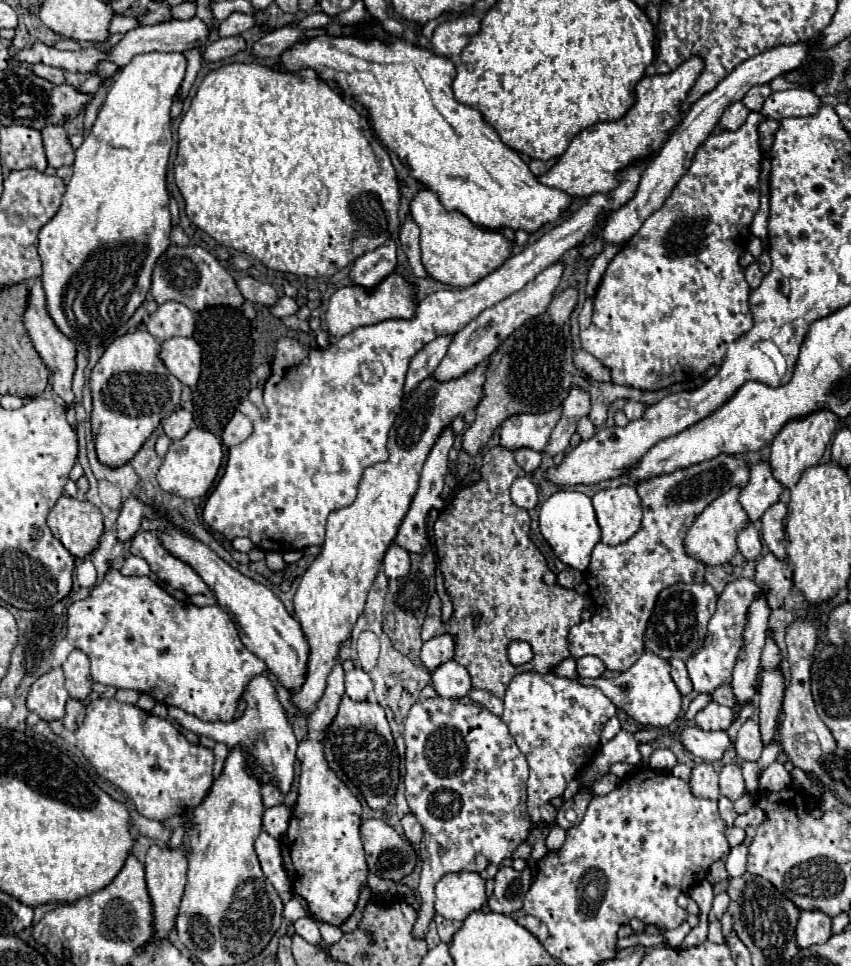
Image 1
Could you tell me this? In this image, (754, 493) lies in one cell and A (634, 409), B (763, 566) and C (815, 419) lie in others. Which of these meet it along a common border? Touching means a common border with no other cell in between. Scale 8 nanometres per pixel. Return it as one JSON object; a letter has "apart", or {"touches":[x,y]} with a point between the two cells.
{"A":"apart","B":"apart","C":{"touches":[774,475]}}

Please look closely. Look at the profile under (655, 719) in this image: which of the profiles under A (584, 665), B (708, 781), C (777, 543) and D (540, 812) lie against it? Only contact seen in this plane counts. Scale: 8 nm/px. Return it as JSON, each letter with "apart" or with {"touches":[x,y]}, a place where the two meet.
{"A":{"touches":[589,677]},"B":"apart","C":"apart","D":{"touches":[601,690]}}

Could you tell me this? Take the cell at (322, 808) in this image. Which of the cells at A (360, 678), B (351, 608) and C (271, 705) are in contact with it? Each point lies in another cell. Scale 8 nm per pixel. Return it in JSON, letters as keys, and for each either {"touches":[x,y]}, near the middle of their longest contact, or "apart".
{"A":{"touches":[343,684]},"B":{"touches":[324,690]},"C":{"touches":[296,750]}}

